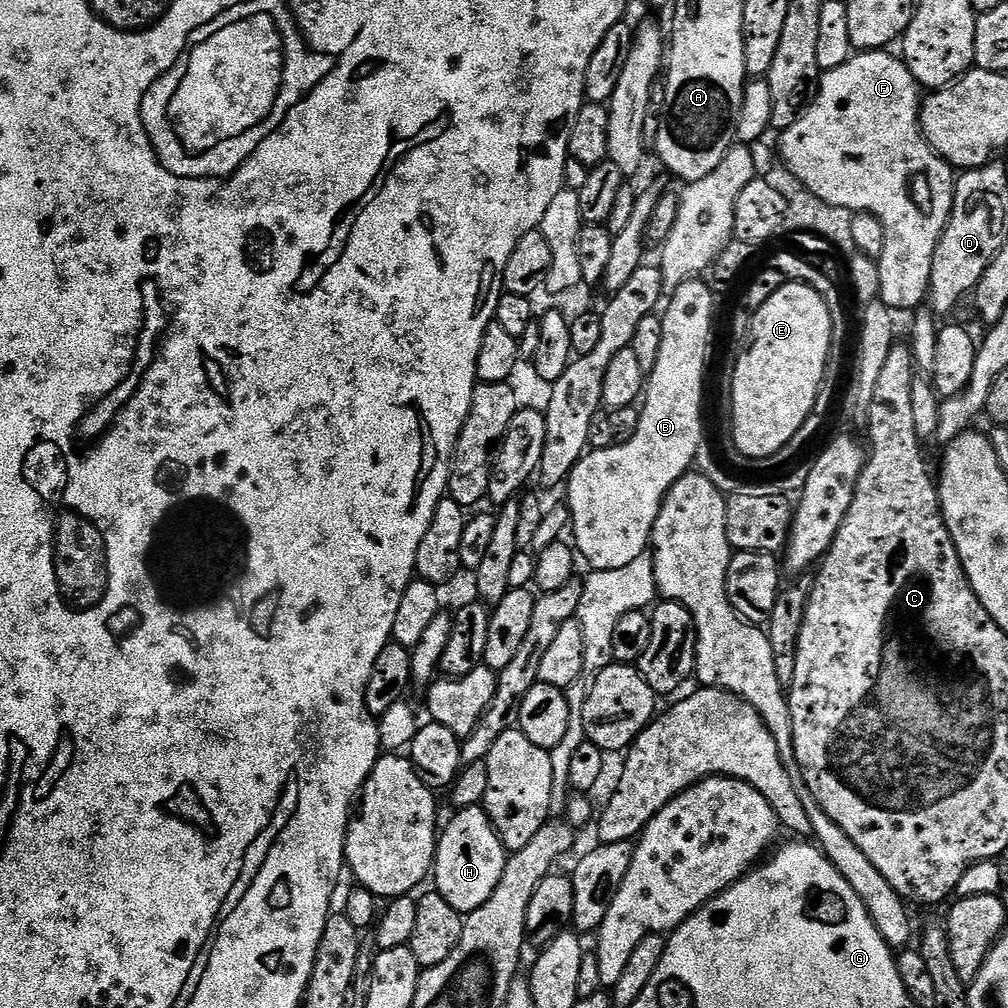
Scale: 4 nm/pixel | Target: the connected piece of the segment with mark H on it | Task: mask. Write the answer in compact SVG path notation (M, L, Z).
M483 807L462 808L455 815L445 828L443 825L438 836L434 888L454 910L467 914L478 910L478 906L494 894L494 886L498 886L498 878L502 878L506 849Z

